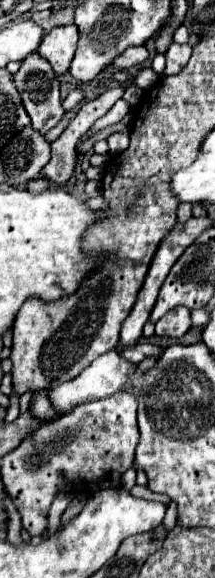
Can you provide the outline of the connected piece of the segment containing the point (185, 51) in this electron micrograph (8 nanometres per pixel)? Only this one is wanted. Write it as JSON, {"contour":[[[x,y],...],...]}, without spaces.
{"contour":[[[172,43],[172,47],[166,53],[166,69],[164,69],[164,75],[178,75],[182,71],[182,67],[188,63],[190,53],[192,53],[192,47],[188,43],[186,45]]]}

